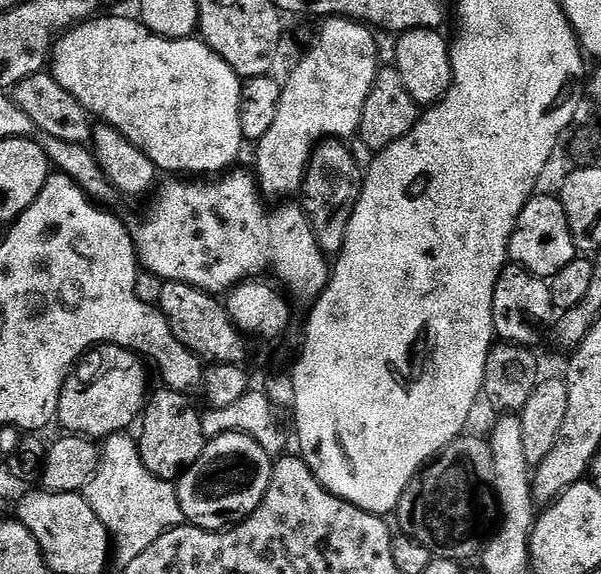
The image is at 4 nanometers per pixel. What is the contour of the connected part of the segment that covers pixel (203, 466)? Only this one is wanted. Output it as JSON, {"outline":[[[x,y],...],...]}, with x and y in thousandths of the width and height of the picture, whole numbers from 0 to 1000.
{"outline":[[[381,749],[351,765],[331,803],[293,838],[303,904],[311,913],[348,927],[373,927],[411,906],[439,875],[453,840],[456,801],[413,753]]]}

